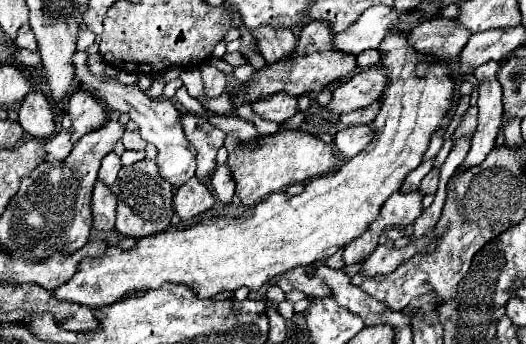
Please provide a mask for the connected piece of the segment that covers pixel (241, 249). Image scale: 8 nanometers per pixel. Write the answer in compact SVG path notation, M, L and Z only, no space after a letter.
M400 32L388 34L378 50L382 54L380 64L388 68L390 80L384 94L380 96L380 112L374 120L376 134L372 142L358 156L342 164L338 172L310 180L310 184L304 188L300 196L288 198L286 192L270 194L264 202L258 202L242 216L232 220L208 219L184 230L166 230L154 236L146 236L138 240L138 246L134 250L120 250L118 246L110 246L102 258L84 258L84 262L80 262L78 266L78 272L66 284L56 288L54 296L62 300L86 304L92 308L100 308L120 300L130 292L150 290L150 288L162 286L164 282L186 284L200 298L212 298L214 294L224 290L234 292L242 286L250 290L260 290L262 284L268 282L270 278L280 276L298 266L308 268L312 262L320 260L322 256L332 256L340 246L346 246L356 236L360 236L368 228L368 224L378 216L386 198L398 192L406 174L412 172L416 166L420 166L422 154L426 152L434 130L440 126L444 114L452 106L452 94L454 94L454 82L450 80L452 70L438 60L432 64L426 76L416 78L414 66L420 62L420 56L406 42L406 34L400 34Z

